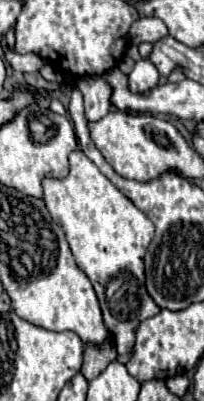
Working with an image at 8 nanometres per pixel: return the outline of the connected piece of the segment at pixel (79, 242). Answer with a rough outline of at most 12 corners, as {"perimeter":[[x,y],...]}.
{"perimeter":[[79,148],[43,178],[125,364],[155,226]]}

